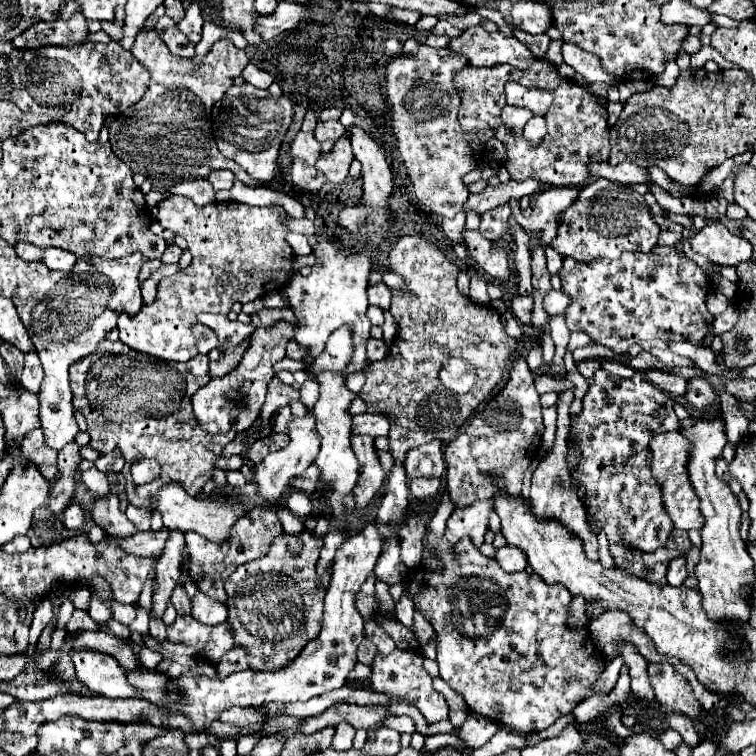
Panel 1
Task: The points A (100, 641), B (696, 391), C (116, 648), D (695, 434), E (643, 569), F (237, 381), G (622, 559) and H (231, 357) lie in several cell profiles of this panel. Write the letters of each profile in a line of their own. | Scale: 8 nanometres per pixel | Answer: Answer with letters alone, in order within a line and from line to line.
A C
B
D
E G
F
H

